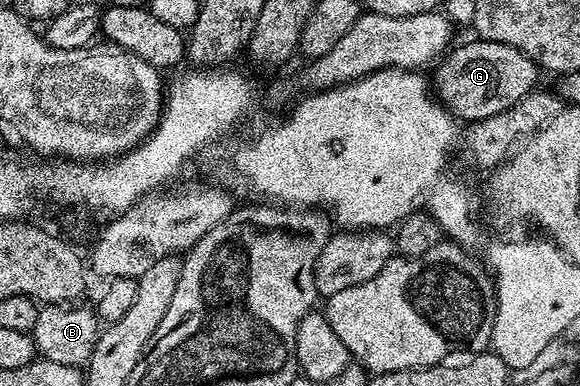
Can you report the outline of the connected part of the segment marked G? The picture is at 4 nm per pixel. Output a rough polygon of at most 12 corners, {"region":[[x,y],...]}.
{"region":[[482,38],[454,46],[431,87],[466,124],[538,86],[537,64]]}

